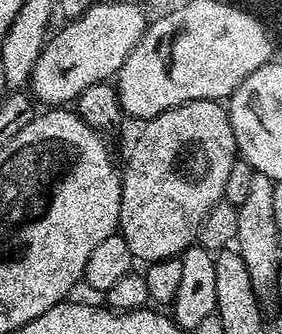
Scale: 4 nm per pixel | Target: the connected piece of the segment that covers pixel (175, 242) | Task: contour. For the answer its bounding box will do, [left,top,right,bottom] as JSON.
[118,101,239,263]

